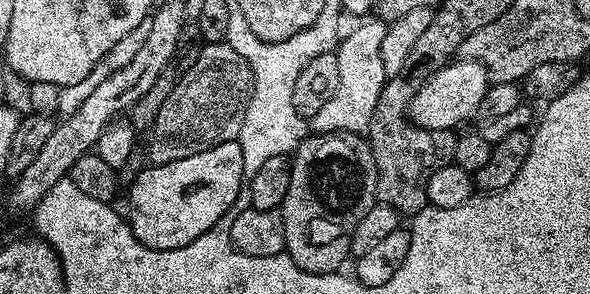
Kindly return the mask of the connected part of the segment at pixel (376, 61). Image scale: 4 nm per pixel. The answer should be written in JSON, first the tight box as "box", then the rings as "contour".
{"box":[308,20,388,134],"contour":[[[370,20],[359,21],[362,23],[350,35],[347,33],[339,41],[336,53],[338,61],[342,64],[340,84],[338,85],[337,92],[332,96],[332,100],[328,100],[328,104],[324,104],[324,108],[320,108],[320,112],[316,112],[316,116],[309,119],[308,126],[311,131],[320,134],[362,134],[369,131],[370,122],[376,112],[376,104],[380,100],[380,92],[387,80],[384,63],[381,60],[381,45],[388,26],[387,23],[381,20],[373,20],[374,22],[366,21]]]}

